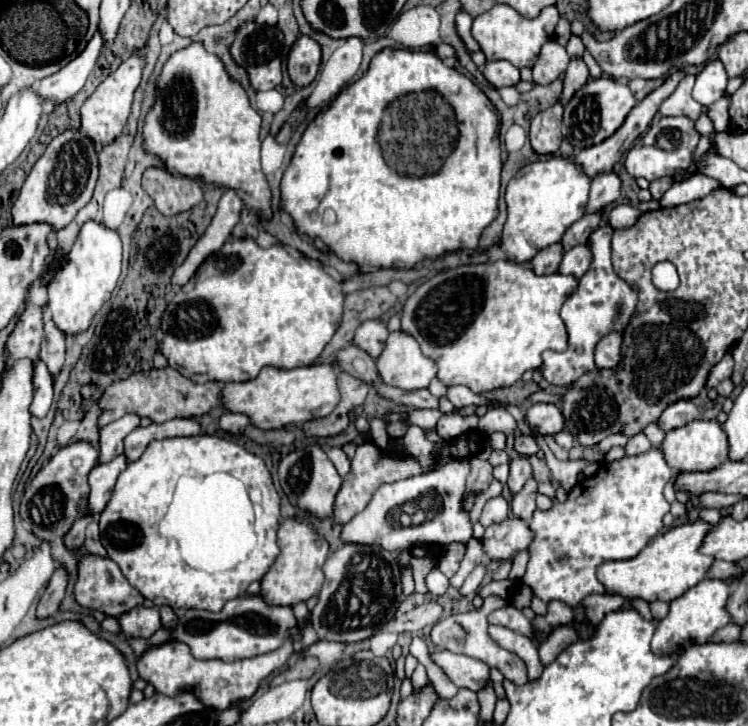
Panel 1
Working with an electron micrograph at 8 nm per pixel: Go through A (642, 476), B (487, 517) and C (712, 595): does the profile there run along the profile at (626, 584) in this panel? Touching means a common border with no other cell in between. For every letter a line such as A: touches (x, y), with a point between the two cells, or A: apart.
A: touches (621, 560)
B: apart
C: touches (686, 591)

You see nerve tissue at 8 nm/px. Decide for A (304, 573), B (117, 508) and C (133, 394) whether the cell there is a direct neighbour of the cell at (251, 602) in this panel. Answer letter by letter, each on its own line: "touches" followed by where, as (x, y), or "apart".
A: touches (273, 605)
B: touches (211, 611)
C: apart

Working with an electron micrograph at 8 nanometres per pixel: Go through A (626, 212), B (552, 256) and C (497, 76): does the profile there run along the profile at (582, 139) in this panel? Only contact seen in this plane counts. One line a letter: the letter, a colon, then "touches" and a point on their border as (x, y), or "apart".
A: apart
B: apart
C: apart

